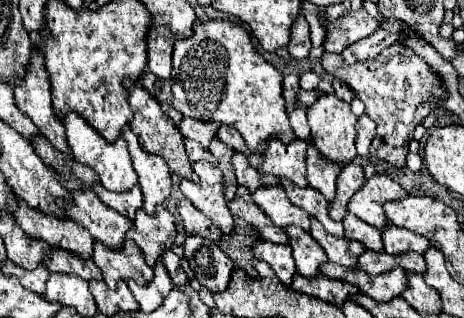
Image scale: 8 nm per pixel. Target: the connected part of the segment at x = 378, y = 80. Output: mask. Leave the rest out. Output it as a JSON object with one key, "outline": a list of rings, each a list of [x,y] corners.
{"outline":[[[394,43],[388,51],[382,51],[372,63],[354,63],[346,65],[340,55],[324,53],[322,65],[330,75],[338,75],[346,81],[360,101],[366,105],[366,115],[376,121],[378,133],[372,141],[370,155],[388,161],[394,167],[406,167],[406,153],[412,141],[416,125],[432,111],[432,99],[444,99],[446,91],[440,85],[438,75],[408,47]]]}

